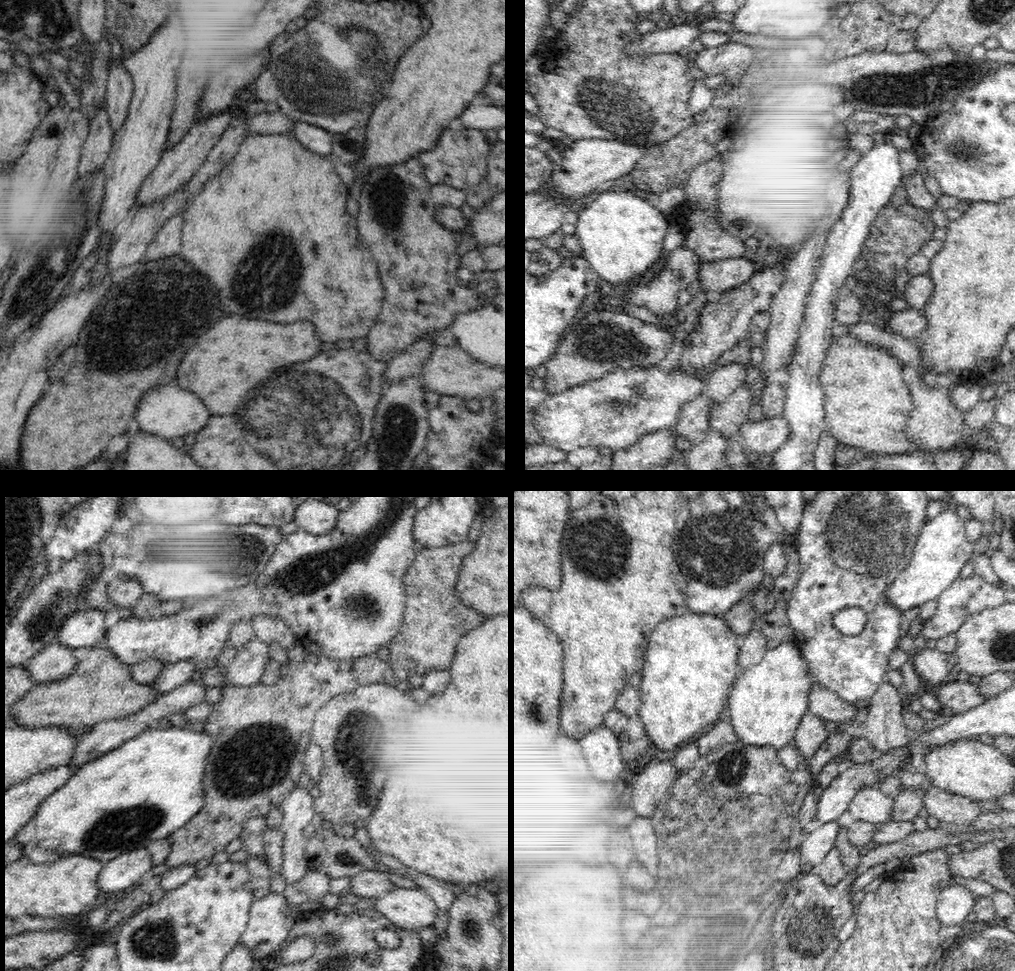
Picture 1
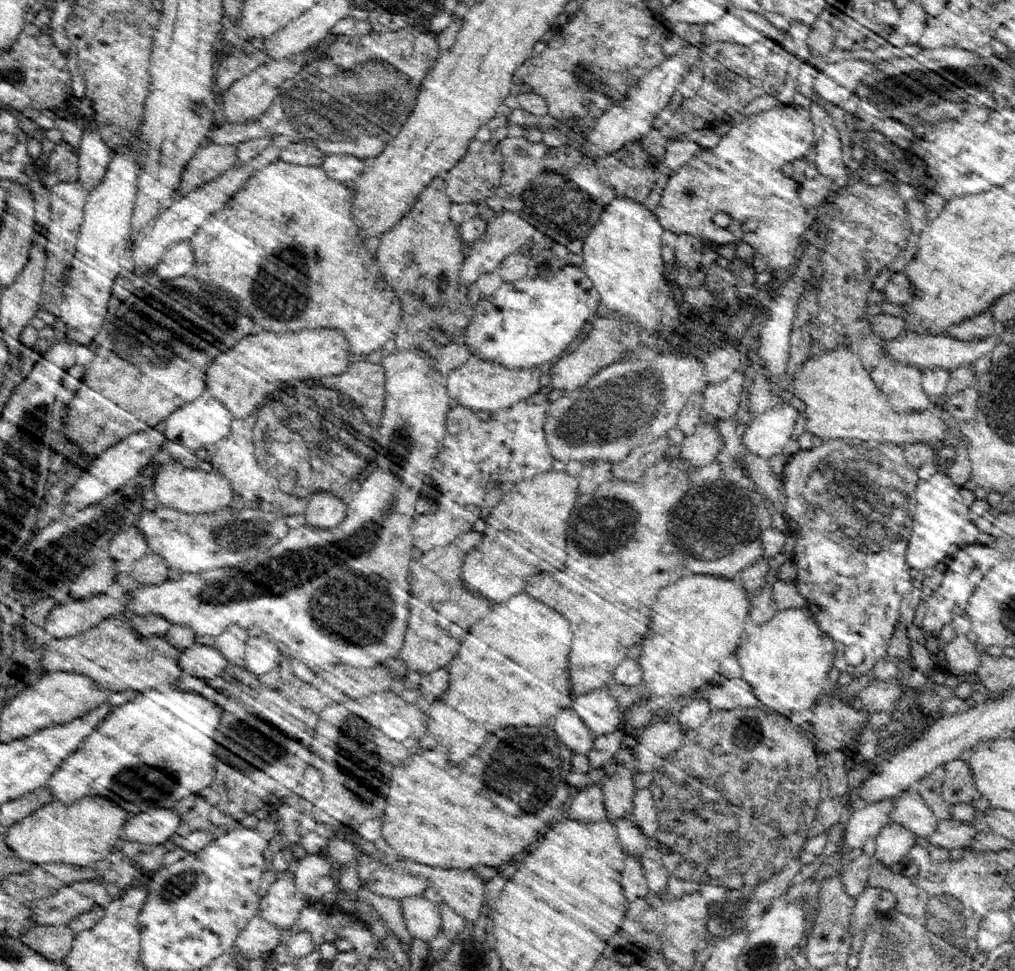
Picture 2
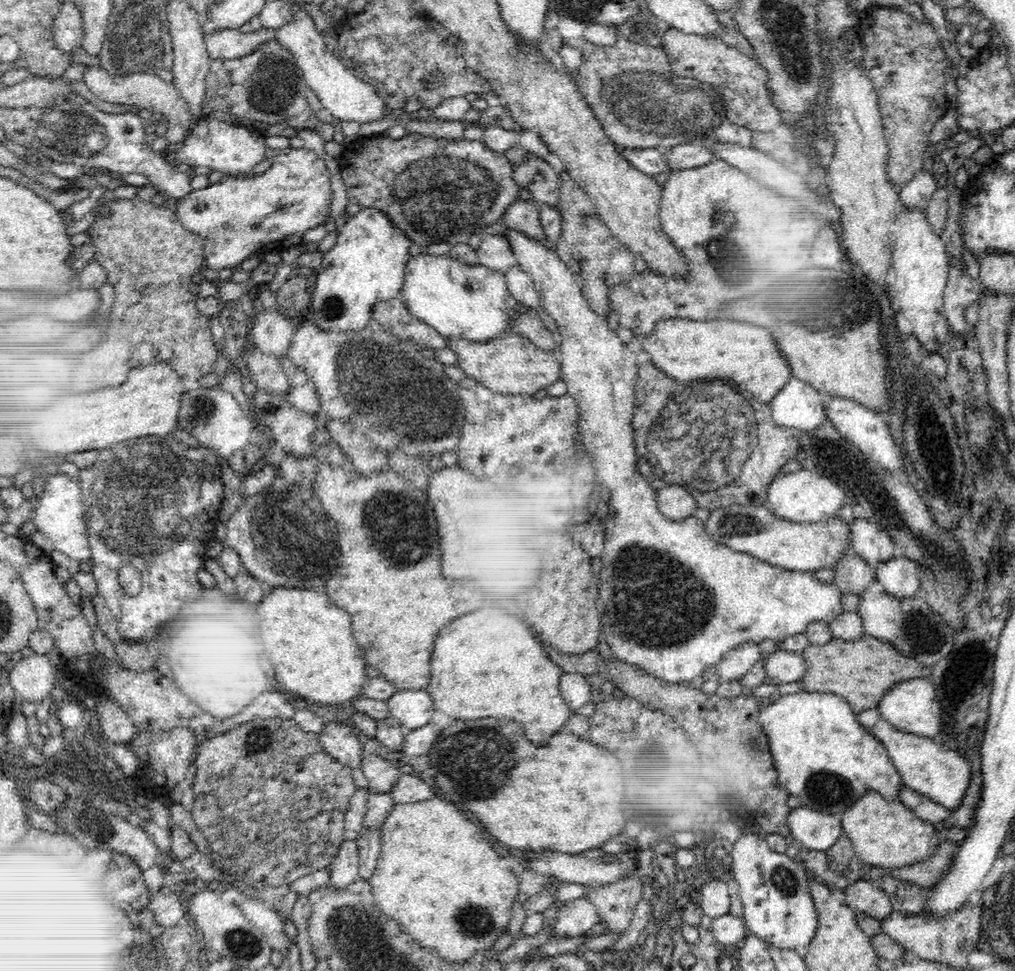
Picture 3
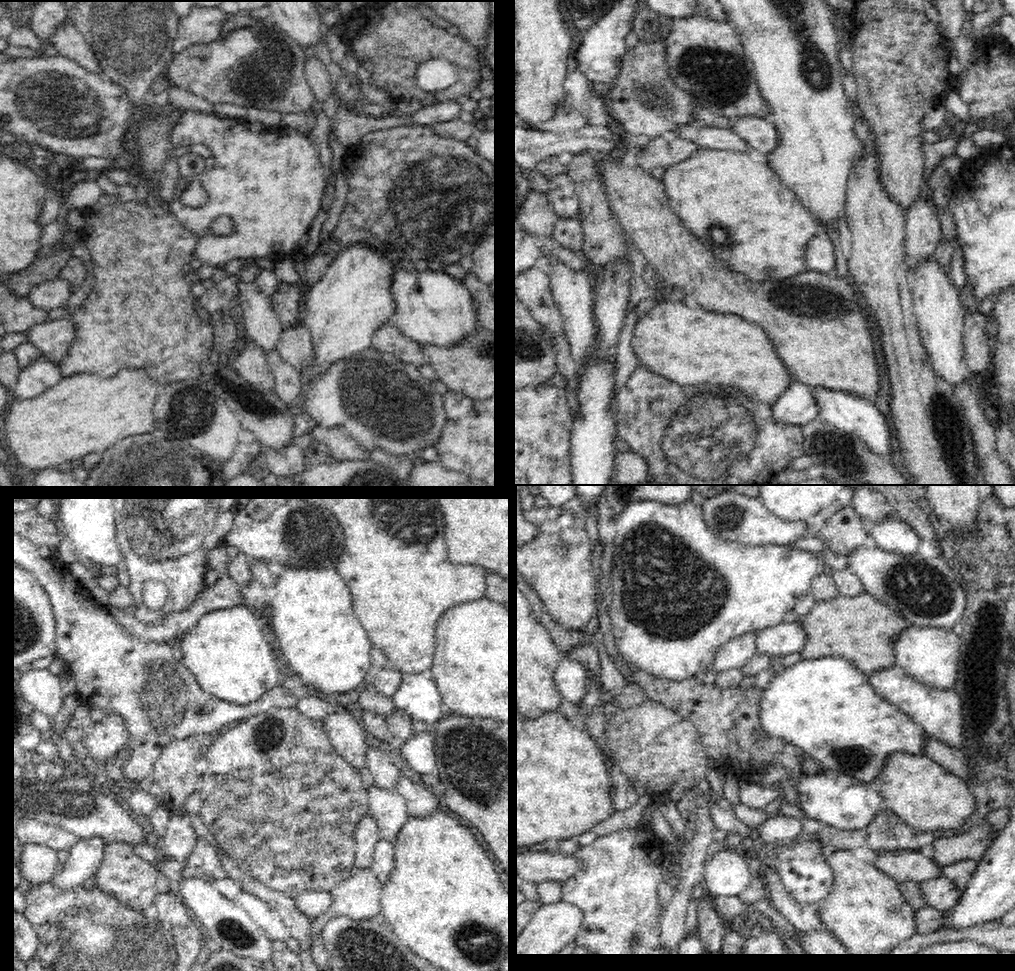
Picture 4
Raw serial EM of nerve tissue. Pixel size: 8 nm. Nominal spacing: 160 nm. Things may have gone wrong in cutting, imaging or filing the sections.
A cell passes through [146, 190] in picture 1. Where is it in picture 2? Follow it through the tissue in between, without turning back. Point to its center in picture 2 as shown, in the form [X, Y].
[210, 160]

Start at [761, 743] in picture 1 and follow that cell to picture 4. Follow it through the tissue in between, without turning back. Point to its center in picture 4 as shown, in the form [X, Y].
[225, 650]

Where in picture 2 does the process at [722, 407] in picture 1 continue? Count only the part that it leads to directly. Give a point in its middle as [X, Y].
[721, 402]

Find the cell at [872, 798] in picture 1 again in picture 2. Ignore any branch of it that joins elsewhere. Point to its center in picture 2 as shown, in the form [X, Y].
[909, 810]

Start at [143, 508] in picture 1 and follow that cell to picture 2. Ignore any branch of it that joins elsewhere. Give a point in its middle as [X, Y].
[194, 492]

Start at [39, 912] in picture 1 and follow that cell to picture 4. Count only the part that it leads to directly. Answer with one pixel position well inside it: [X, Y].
[918, 791]

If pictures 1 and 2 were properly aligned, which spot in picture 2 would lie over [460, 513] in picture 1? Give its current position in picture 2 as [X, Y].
[457, 510]

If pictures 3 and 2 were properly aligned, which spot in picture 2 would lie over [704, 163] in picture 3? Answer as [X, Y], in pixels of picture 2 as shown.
[311, 160]

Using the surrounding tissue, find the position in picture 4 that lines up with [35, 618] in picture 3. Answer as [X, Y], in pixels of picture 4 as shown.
[59, 629]

